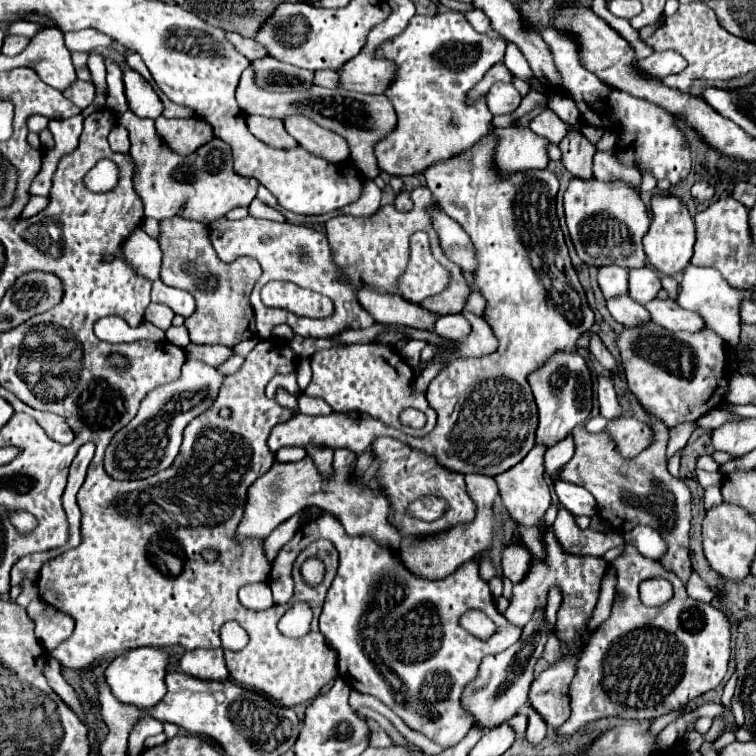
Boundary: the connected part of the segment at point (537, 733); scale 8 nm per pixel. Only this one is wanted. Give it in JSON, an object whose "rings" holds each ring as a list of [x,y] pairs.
{"rings":[[[527,704],[527,708],[529,708],[529,712],[527,712],[527,716],[529,716],[527,740],[529,740],[529,742],[533,742],[533,744],[537,744],[537,742],[541,742],[541,740],[545,738],[547,724],[543,724],[543,718],[539,718],[539,714],[537,714],[537,712],[533,712],[533,708],[531,708],[529,704]]]}

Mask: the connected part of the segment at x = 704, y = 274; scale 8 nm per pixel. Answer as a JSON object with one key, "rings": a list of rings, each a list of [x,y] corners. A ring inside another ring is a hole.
{"rings":[[[691,264],[683,272],[681,292],[679,292],[675,302],[685,310],[693,310],[693,312],[701,314],[707,328],[711,328],[713,332],[723,336],[723,340],[729,346],[735,346],[740,341],[741,336],[741,322],[739,322],[741,298],[751,298],[751,292],[731,288],[727,284],[727,280],[723,280],[723,276],[719,276],[719,272],[715,272],[715,268],[699,268],[699,266]]]}

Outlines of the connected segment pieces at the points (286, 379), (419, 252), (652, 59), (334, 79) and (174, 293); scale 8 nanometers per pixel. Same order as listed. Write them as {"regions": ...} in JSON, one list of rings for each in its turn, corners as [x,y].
{"regions":[[[[291,372],[291,374],[287,374],[287,376],[275,376],[275,378],[267,384],[265,394],[267,394],[269,398],[275,398],[275,394],[277,394],[279,388],[287,390],[287,392],[293,394],[293,396],[299,396],[299,394],[301,394],[301,390],[299,390],[299,386],[297,386],[297,376],[295,376],[295,372]]],[[[416,232],[410,238],[409,268],[401,276],[399,290],[401,294],[419,304],[431,294],[443,292],[451,282],[451,274],[433,258],[429,248],[429,236],[425,232]]],[[[661,52],[661,54],[651,54],[649,58],[637,62],[639,72],[643,72],[643,76],[651,74],[657,80],[663,80],[669,74],[679,74],[685,68],[685,60],[683,56],[679,56],[677,52]]],[[[333,70],[315,72],[315,84],[323,88],[339,88],[339,74]]],[[[161,280],[153,282],[151,300],[167,304],[169,308],[173,308],[175,314],[179,314],[183,318],[187,318],[187,316],[191,316],[195,312],[195,300],[193,300],[193,296],[189,292],[165,286]]]]}

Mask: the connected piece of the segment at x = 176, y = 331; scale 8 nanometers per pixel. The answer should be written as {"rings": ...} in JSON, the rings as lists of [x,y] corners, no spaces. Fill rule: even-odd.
{"rings":[[[171,326],[165,334],[167,334],[167,340],[169,340],[171,344],[175,344],[175,346],[179,346],[179,348],[189,346],[189,334],[187,334],[185,326],[179,326],[179,328]]]}

